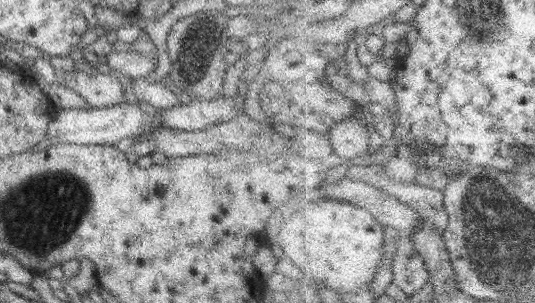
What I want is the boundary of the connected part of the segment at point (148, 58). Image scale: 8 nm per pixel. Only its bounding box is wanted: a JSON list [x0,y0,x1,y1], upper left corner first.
[106,50,156,78]

